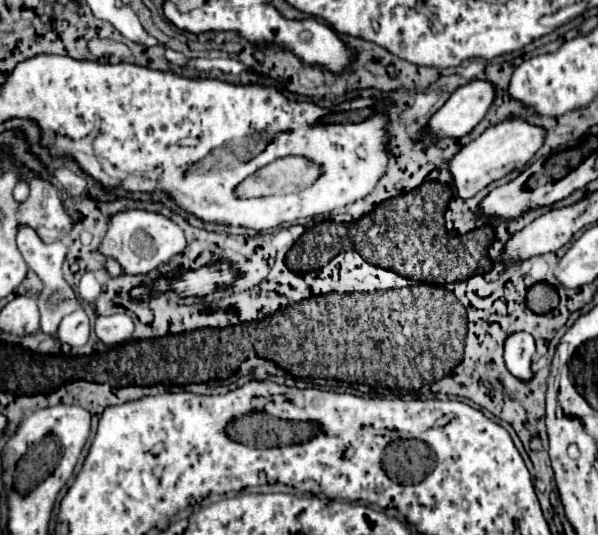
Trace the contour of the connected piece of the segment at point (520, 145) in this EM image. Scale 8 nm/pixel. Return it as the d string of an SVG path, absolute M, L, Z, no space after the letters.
M507 119L507 121L501 121L499 125L489 127L481 137L461 147L459 153L455 153L455 157L451 157L449 161L449 173L453 177L457 197L469 199L477 195L477 191L485 189L489 183L509 175L511 171L523 169L525 163L543 145L543 137L545 137L545 131L541 127L529 125L521 119Z

